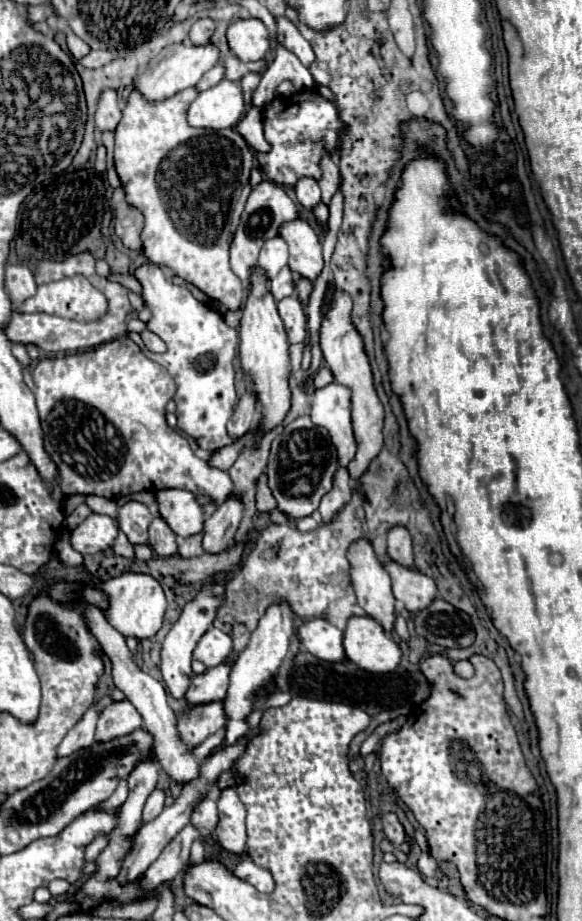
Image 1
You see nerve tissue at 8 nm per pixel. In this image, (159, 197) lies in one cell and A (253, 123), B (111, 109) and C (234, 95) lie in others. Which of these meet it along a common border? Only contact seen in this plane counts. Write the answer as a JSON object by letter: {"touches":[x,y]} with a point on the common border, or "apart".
{"A":{"touches":[244,139]},"B":{"touches":[121,117]},"C":{"touches":[202,127]}}

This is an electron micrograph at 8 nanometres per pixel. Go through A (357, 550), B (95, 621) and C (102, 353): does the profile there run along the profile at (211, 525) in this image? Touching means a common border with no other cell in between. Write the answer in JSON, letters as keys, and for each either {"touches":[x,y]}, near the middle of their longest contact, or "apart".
{"A":"apart","B":"apart","C":{"touches":[226,497]}}

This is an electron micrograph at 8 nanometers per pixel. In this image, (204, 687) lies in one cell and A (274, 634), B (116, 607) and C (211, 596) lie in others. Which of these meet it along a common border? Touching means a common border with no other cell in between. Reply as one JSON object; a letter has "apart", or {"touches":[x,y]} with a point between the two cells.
{"A":{"touches":[229,681]},"B":"apart","C":{"touches":[188,685]}}

